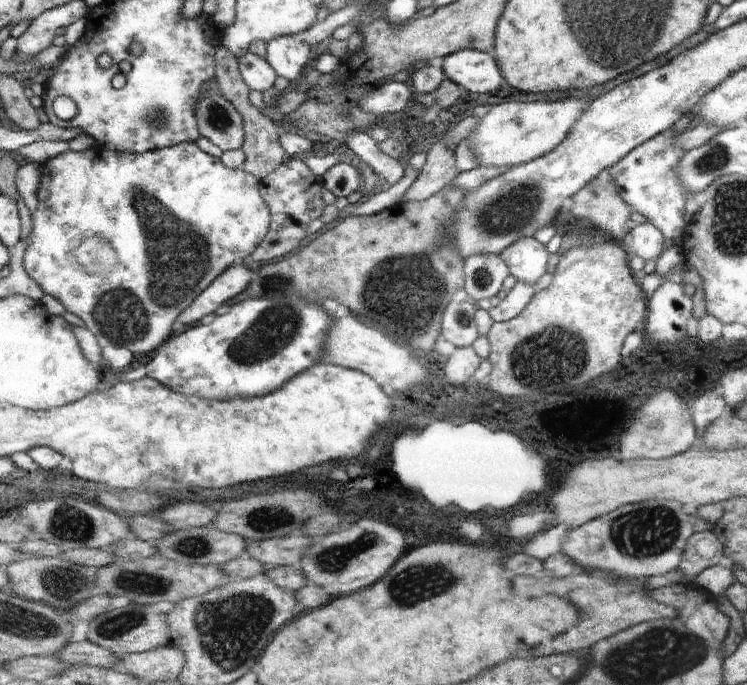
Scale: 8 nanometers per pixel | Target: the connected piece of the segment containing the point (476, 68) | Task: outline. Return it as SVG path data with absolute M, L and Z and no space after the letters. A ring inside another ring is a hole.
M462 49L448 55L439 64L443 74L468 93L494 92L505 83L495 58L482 51Z

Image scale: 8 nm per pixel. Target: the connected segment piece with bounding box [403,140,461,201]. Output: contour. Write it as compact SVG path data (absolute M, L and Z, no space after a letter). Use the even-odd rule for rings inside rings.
M444 140L437 141L429 148L423 171L419 172L403 200L426 200L439 190L452 186L460 173L455 150L448 147Z

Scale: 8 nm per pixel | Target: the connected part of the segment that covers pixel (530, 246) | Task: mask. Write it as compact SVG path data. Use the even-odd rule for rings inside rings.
M523 236L501 252L510 272L524 282L536 282L546 272L546 249L532 236Z

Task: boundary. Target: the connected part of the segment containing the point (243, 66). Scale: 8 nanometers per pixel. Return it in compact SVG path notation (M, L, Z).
M248 50L237 61L239 62L240 76L251 90L263 93L273 86L277 72L274 72L265 58Z

